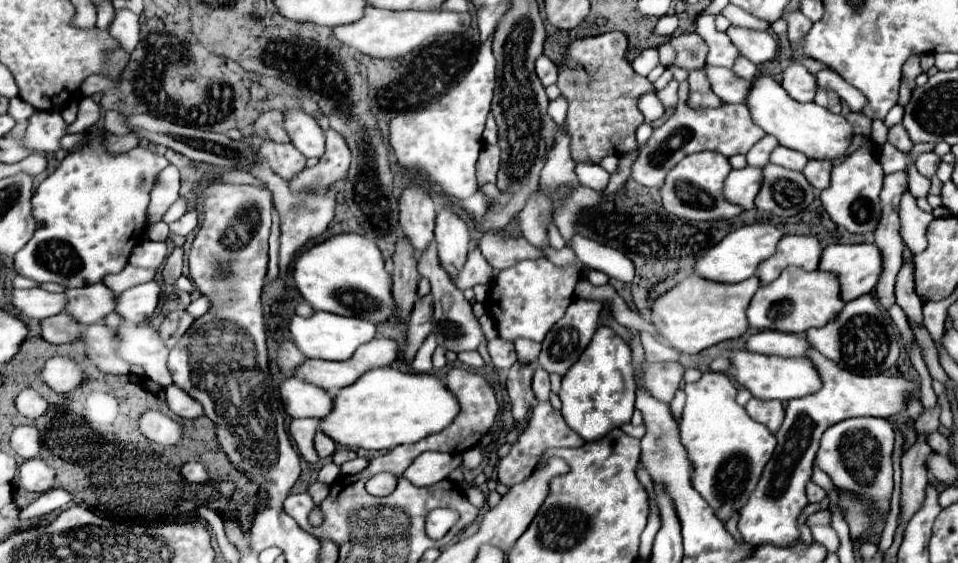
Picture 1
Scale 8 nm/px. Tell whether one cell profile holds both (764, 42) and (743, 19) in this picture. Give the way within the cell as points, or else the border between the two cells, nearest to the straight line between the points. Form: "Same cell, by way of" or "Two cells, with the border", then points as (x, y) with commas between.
Two cells, with the border (732, 24), (736, 25), (737, 27), (744, 27), (755, 31), (770, 30)

